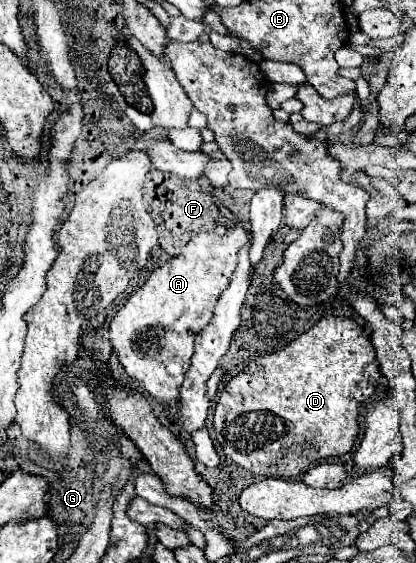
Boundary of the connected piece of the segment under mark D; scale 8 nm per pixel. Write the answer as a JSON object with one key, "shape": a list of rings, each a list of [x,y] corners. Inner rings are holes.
{"shape":[[[326,316],[286,348],[256,358],[242,374],[230,378],[216,402],[216,442],[230,460],[256,476],[296,478],[318,460],[342,456],[354,448],[360,434],[360,408],[372,400],[378,380],[376,350],[358,322],[344,316]]]}

